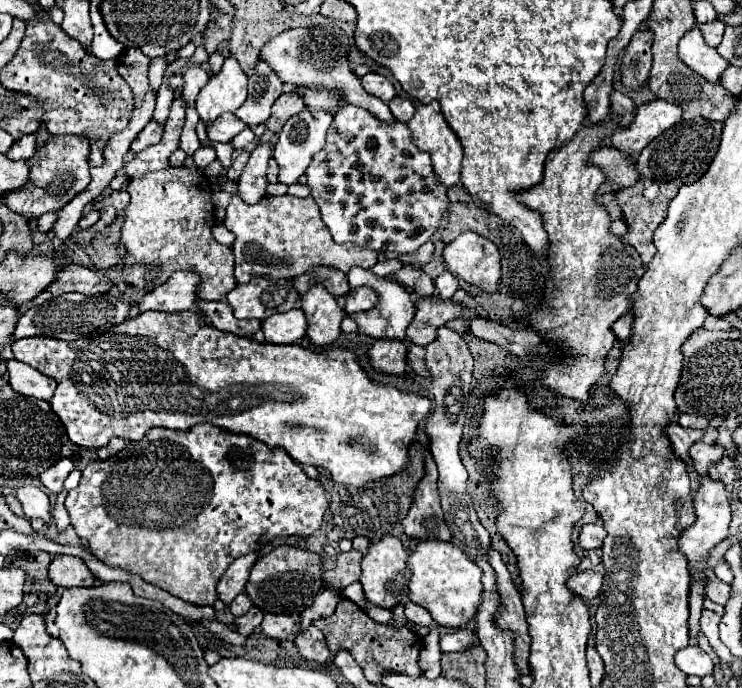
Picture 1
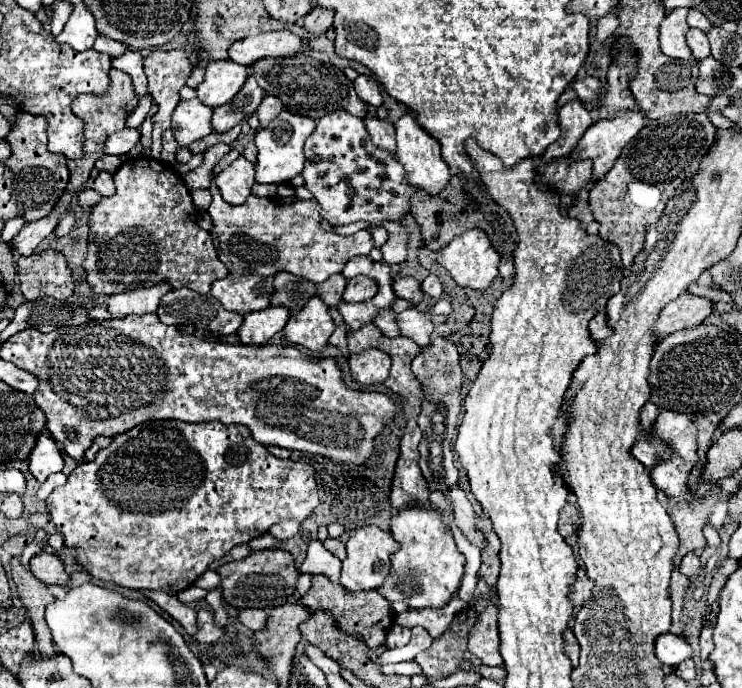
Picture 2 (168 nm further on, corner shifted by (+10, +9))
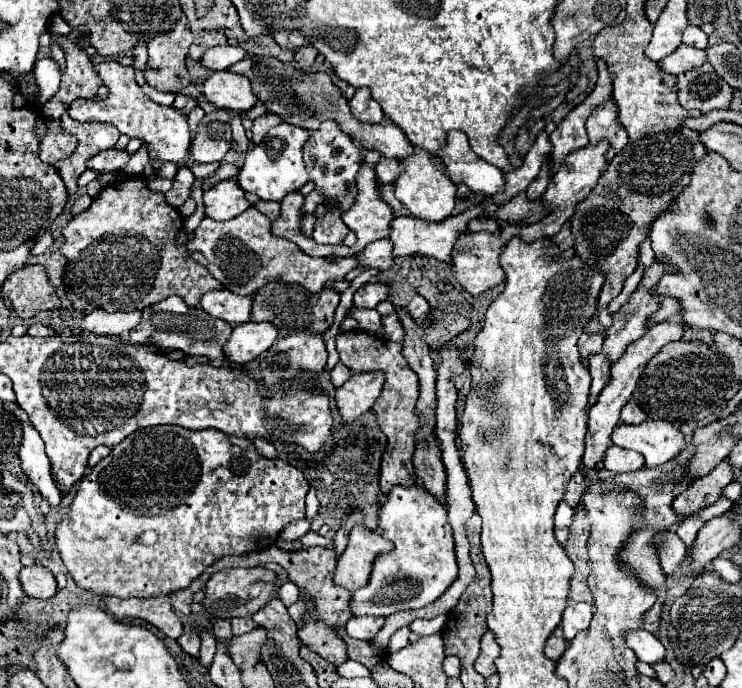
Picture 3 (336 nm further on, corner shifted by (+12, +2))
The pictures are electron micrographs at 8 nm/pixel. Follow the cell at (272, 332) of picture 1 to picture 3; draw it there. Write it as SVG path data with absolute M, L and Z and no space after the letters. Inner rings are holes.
M244 322L236 326L224 344L224 354L230 364L248 364L266 352L274 340L278 338L278 330L268 322Z

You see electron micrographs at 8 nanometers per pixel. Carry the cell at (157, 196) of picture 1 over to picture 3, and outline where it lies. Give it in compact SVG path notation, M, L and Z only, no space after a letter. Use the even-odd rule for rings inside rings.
M144 176L118 178L116 182L112 182L112 184L108 184L106 188L102 188L100 196L92 202L92 206L90 206L86 212L74 216L74 218L62 228L64 244L62 244L60 252L64 254L64 258L66 258L66 262L68 262L62 280L64 280L64 288L66 288L66 298L72 302L74 310L78 310L80 314L90 314L92 310L98 310L98 308L102 308L102 310L106 310L106 312L134 312L134 310L144 310L146 306L152 306L152 304L156 304L156 302L160 302L160 300L164 300L164 298L168 298L168 296L180 296L180 298L192 308L192 306L198 306L198 304L200 304L200 298L202 298L206 292L210 292L210 290L220 290L222 284L216 282L216 278L212 278L212 274L210 274L202 264L194 262L194 260L188 256L188 252L186 252L184 246L178 246L178 244L176 244L176 234L182 230L182 224L184 224L184 216L180 216L180 212L178 212L176 208L172 208L172 206L166 204L164 194L156 194L156 192L148 190Z

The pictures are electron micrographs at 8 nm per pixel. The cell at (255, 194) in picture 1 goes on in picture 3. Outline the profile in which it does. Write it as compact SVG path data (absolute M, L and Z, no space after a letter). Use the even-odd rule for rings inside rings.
M224 180L214 188L204 192L204 212L212 220L228 220L240 216L250 208L250 202L244 198L244 190L236 180Z

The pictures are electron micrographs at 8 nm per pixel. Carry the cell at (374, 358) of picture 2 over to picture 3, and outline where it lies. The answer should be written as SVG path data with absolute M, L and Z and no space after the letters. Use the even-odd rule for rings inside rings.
M364 372L350 376L340 388L336 388L336 408L342 416L342 424L350 426L358 416L368 412L380 396L382 384L382 372Z

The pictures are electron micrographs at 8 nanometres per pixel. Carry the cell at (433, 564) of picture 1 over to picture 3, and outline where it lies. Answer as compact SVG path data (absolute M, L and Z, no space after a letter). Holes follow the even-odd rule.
M394 486L388 492L386 502L380 506L378 526L382 530L382 536L394 544L394 550L380 554L372 564L372 574L370 574L368 584L364 588L352 592L352 616L354 618L358 618L358 616L390 616L390 614L406 610L406 608L424 608L426 604L440 598L458 576L452 528L448 526L446 508L432 494L428 494L428 490L418 488L418 486L410 486L410 488Z

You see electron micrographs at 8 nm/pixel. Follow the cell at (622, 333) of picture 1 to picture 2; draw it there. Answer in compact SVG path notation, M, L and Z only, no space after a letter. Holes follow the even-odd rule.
M604 311L596 313L596 317L590 321L588 329L590 329L590 335L592 335L594 341L602 341L602 339L610 337L610 327L606 323L606 313Z

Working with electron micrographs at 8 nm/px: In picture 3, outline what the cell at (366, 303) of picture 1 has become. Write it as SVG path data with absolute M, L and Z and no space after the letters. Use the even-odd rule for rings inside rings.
M382 282L366 284L354 294L354 306L356 308L376 308L378 302L388 298L388 286Z

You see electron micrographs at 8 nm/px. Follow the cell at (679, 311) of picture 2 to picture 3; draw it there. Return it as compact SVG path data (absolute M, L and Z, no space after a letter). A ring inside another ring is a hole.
M674 320L660 322L660 324L652 326L652 328L648 328L648 332L646 332L640 340L628 344L624 356L620 356L620 360L616 360L616 364L612 364L612 376L610 376L608 384L604 386L604 392L600 392L596 404L588 410L586 452L584 452L584 456L582 456L584 468L594 468L594 466L598 466L598 464L602 462L604 452L606 452L608 446L610 446L610 434L612 434L614 426L620 422L620 410L622 410L622 406L628 402L628 398L632 396L632 392L634 392L634 388L636 388L636 382L638 382L642 370L646 368L646 364L650 362L650 358L652 358L654 354L658 354L660 348L666 346L668 342L680 340L682 334L684 334L684 330L686 330L686 328L684 328L682 322L674 322Z

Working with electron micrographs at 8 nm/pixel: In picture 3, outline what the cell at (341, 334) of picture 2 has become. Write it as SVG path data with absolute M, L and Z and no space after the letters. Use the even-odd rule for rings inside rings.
M338 362L336 368L330 372L330 380L332 380L332 384L334 384L336 388L338 388L340 384L344 384L348 378L350 378L350 370L348 370L342 362Z

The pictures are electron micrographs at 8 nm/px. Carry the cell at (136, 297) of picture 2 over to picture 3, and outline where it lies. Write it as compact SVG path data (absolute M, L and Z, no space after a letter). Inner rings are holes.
M94 310L82 320L82 330L92 332L98 336L120 336L128 330L132 330L140 322L142 312L104 312Z

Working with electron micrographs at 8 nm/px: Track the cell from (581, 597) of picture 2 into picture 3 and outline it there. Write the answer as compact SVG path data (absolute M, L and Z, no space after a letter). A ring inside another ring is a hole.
M568 602L564 616L562 616L562 630L564 630L564 640L570 644L570 640L582 632L588 630L588 624L592 620L592 606L586 602Z

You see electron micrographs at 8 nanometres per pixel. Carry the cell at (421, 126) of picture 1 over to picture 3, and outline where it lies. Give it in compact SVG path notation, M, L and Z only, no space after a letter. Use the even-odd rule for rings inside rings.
M414 148L414 154L400 162L404 172L394 184L396 198L420 220L426 222L442 222L454 212L454 200L456 200L456 186L444 176L444 166L438 158L428 154L426 150Z

